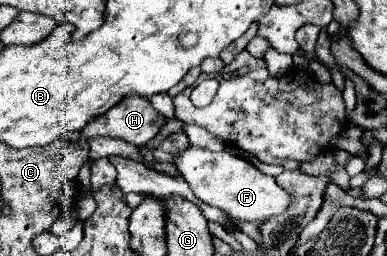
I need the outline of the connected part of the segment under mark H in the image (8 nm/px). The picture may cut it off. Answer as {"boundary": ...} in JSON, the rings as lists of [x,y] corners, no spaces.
{"boundary":[[[125,95],[117,107],[111,107],[99,119],[85,125],[83,135],[123,139],[135,147],[145,147],[165,125],[165,117],[157,113],[149,99],[139,95]]]}

